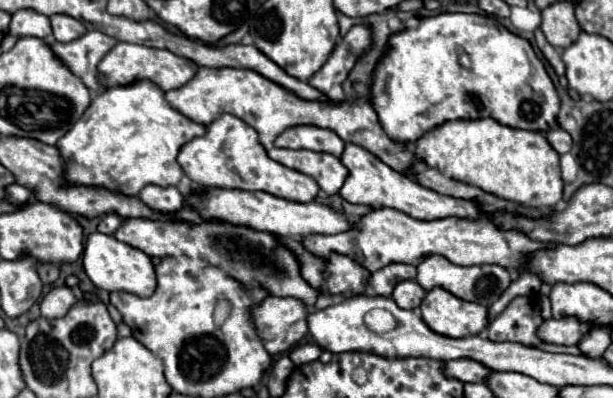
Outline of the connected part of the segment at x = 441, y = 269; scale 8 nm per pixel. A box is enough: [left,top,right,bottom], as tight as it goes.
[415,256,511,306]

